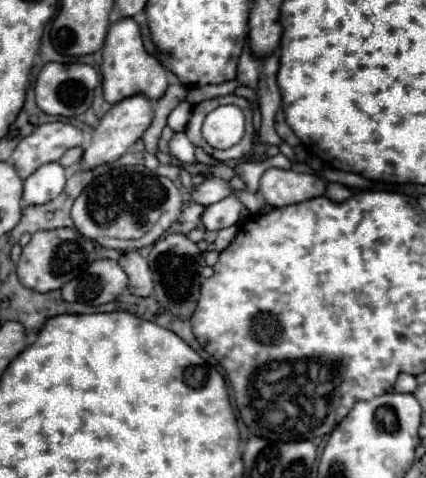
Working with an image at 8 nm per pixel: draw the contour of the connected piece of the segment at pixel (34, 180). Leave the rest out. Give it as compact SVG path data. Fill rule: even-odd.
M49 162L37 168L23 184L23 202L29 206L45 204L65 188L65 168L59 162Z

